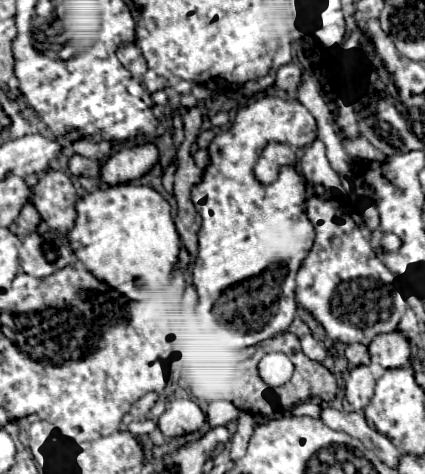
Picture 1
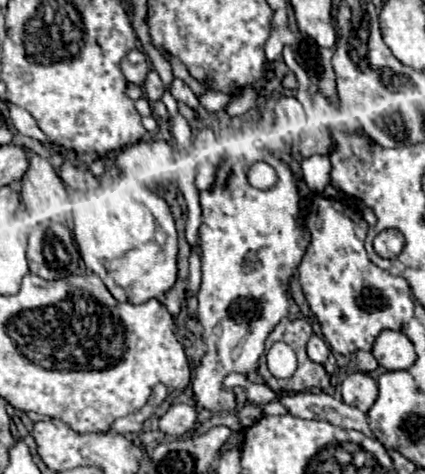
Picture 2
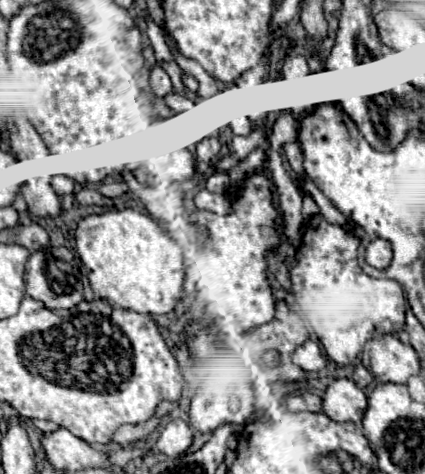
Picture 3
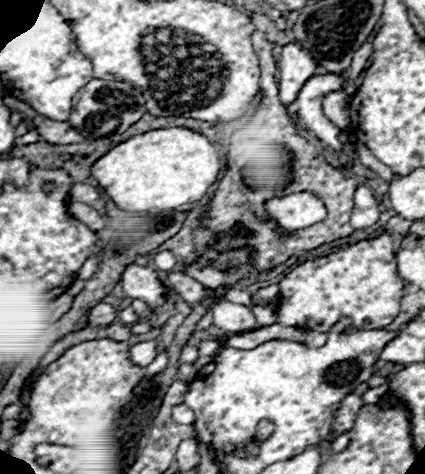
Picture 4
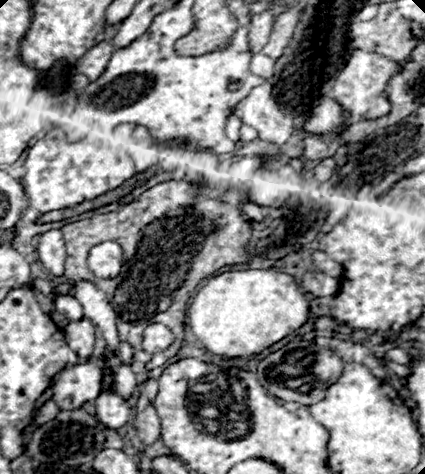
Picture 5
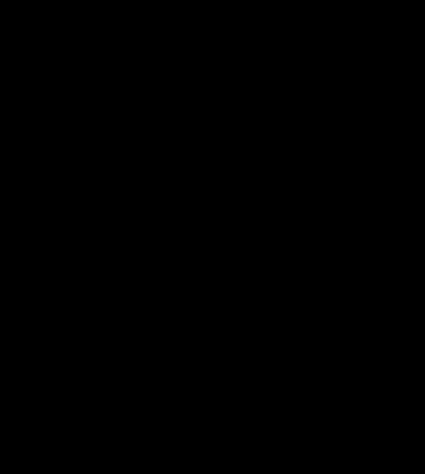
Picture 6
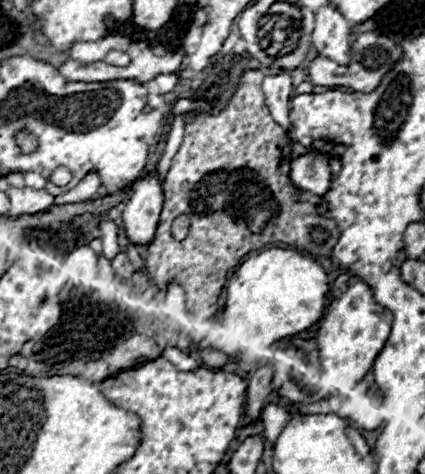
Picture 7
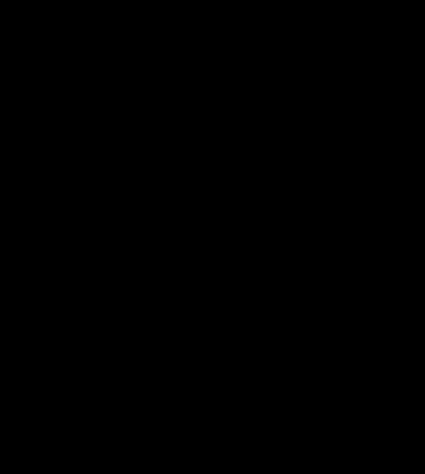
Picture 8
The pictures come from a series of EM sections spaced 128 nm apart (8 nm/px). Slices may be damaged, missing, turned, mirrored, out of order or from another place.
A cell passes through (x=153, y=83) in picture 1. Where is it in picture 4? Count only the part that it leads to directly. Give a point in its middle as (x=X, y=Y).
(x=103, y=314)

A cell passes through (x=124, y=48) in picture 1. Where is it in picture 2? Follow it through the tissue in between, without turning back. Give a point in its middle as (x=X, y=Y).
(x=134, y=67)

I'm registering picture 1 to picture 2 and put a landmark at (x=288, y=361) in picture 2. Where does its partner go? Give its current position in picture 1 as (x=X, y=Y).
(x=283, y=362)

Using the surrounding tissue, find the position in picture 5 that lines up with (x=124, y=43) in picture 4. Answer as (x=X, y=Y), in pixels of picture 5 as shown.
(x=279, y=435)

